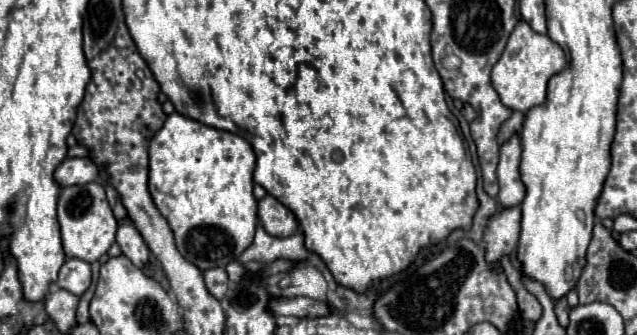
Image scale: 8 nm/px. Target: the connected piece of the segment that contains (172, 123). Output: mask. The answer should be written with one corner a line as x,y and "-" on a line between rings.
173,112
167,116
163,128
153,136
151,140
151,146
149,146
149,190
151,190
151,196
153,196
153,202
157,204
159,212
165,216
165,220
169,222
173,234
175,234
175,242
177,242
177,250
193,264
197,266
199,270
207,270
207,268
225,268
229,262
237,260
239,254
253,242
253,234
255,234
255,228
257,228
257,200
253,196
253,168
255,168
255,154
253,154
253,148
249,146
249,142
233,132
225,132
225,130
217,130
217,128
211,128
211,126
205,126
197,120
191,120
179,112

